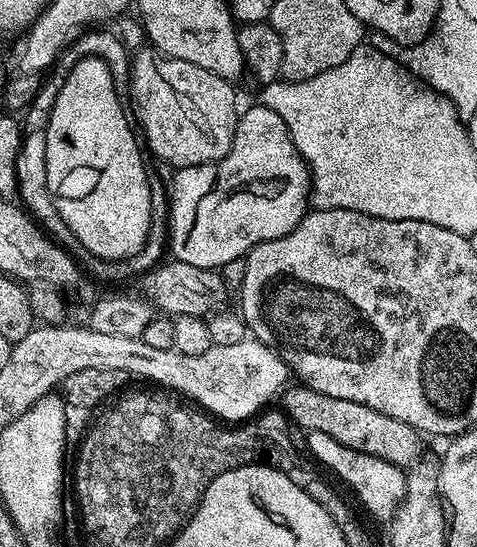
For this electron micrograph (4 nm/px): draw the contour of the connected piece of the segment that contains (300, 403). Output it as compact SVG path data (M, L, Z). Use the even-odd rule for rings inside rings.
M304 385L288 386L282 392L282 401L286 416L295 427L297 425L303 428L304 432L323 432L335 438L335 441L339 441L341 445L355 449L356 452L377 456L402 469L411 467L422 458L422 432L415 430L406 422L387 417L385 413L379 413L370 406L360 405L355 401L346 401L339 397L330 397Z

